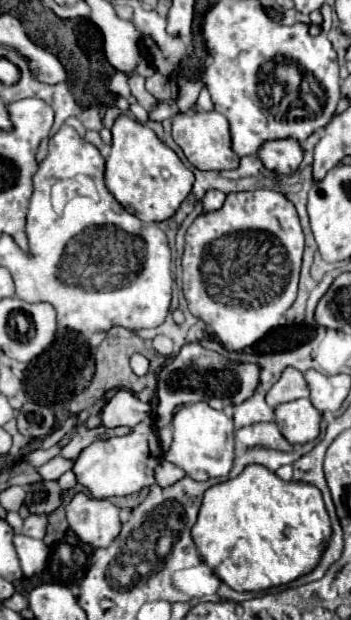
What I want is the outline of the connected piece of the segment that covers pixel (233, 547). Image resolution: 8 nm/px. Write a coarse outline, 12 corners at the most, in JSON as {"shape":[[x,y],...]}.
{"shape":[[263,465],[205,491],[193,539],[235,591],[319,563],[321,491]]}

